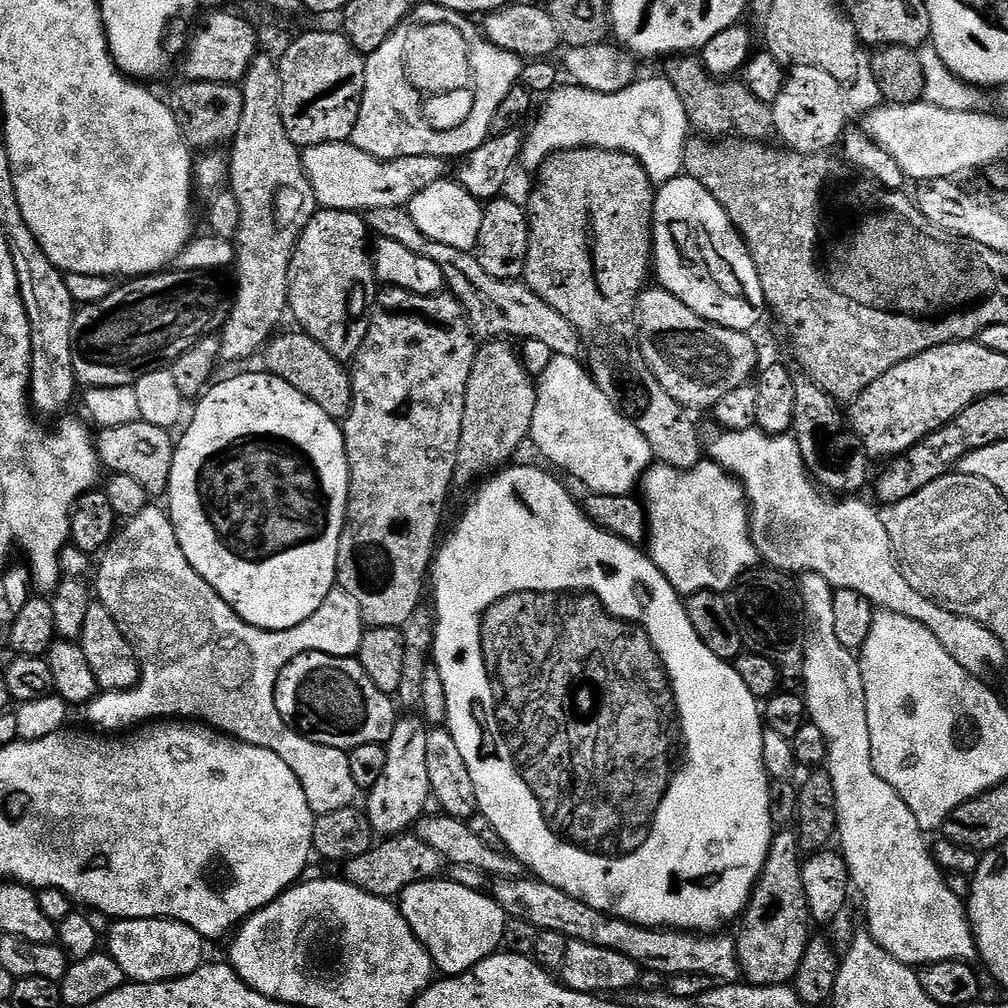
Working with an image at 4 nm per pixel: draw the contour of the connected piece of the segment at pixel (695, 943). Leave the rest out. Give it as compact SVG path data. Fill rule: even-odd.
M500 878L491 885L490 895L508 918L525 920L545 932L554 930L569 940L590 942L618 954L626 954L645 973L657 972L660 976L717 976L720 982L741 979L740 963L736 957L736 941L731 935L701 934L674 928L644 928L629 920L594 910L578 898L570 898L558 886L550 886L535 878Z

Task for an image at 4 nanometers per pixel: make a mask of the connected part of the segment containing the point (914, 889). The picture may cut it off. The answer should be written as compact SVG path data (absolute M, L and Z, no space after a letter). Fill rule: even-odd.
M808 574L801 580L804 581L798 584L798 588L802 593L802 612L806 617L802 695L807 719L822 730L828 743L826 771L832 779L836 799L838 848L848 867L851 887L860 888L864 895L864 912L868 915L867 935L895 960L909 966L943 960L975 961L978 956L976 938L972 935L965 901L950 892L945 873L936 865L929 845L924 845L925 833L918 826L918 818L914 818L910 806L906 806L904 799L876 773L870 750L870 722L866 718L866 690L860 662L857 653L842 646L834 634L834 589L821 576Z

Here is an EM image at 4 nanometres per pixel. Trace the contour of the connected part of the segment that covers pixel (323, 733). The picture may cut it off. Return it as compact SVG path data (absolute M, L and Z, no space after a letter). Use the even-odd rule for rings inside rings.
M307 652L296 656L278 674L274 698L278 714L284 719L286 726L293 728L310 742L318 742L322 746L351 750L371 744L387 745L396 729L398 713L392 705L393 697L378 690L359 659L351 656L331 656L321 652Z

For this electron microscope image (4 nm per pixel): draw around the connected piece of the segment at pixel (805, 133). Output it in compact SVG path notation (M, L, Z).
M797 68L785 79L784 88L770 105L772 127L783 147L804 156L827 153L841 143L850 113L844 107L842 84L826 69Z

